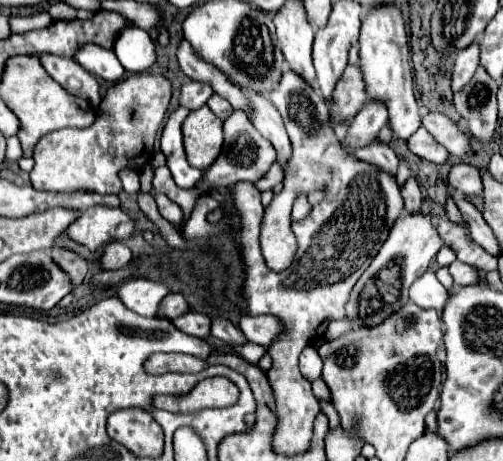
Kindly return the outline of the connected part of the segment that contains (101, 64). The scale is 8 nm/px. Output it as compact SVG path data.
M81 45L75 51L75 61L81 67L85 67L87 71L91 71L93 75L99 75L111 83L119 81L125 73L125 69L119 63L119 59L115 57L115 53L111 49L99 47L99 45Z

